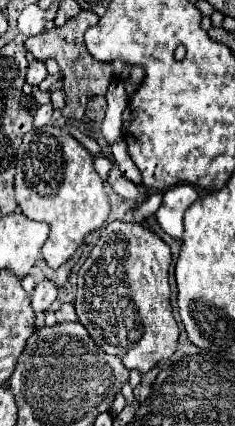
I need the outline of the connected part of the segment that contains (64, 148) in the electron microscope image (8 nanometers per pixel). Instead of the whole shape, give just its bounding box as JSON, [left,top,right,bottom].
[16,126,110,268]

